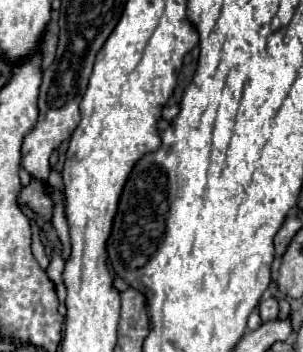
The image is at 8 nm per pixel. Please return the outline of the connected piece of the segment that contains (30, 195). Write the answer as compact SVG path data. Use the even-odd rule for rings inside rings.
M31 179L31 185L23 187L23 191L19 195L19 203L29 205L37 215L41 215L45 219L51 219L53 203L51 203L51 199L47 195L47 185Z

